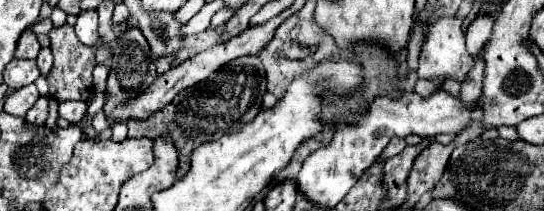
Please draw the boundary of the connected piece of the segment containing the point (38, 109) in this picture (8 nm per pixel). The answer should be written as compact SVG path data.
M39 97L37 103L27 111L25 121L31 125L43 125L47 119L47 101L49 101L49 97Z

